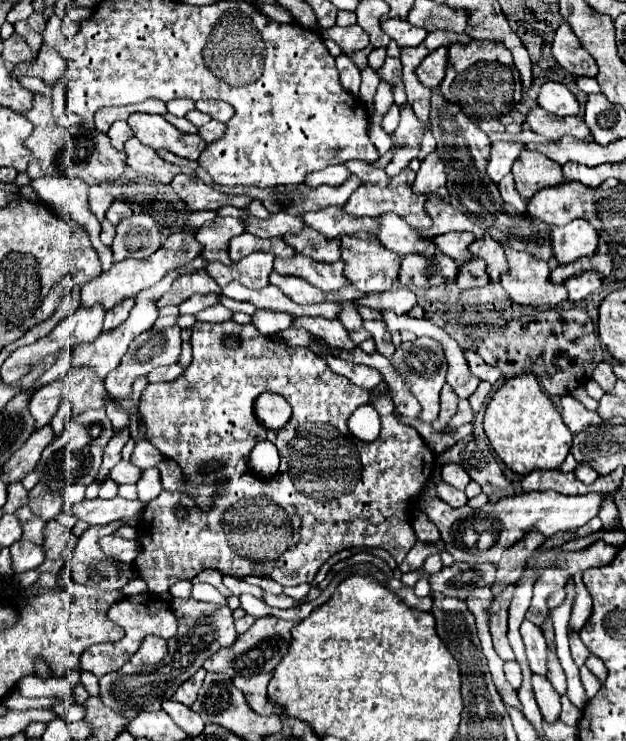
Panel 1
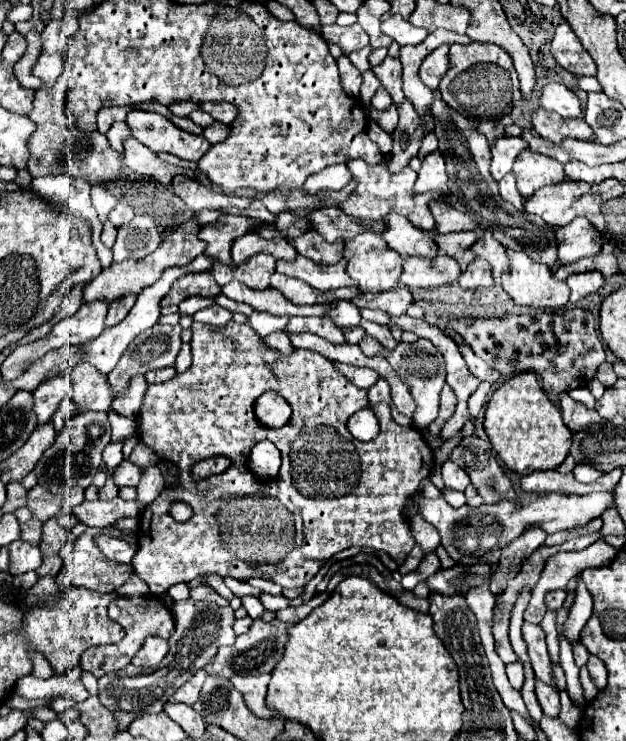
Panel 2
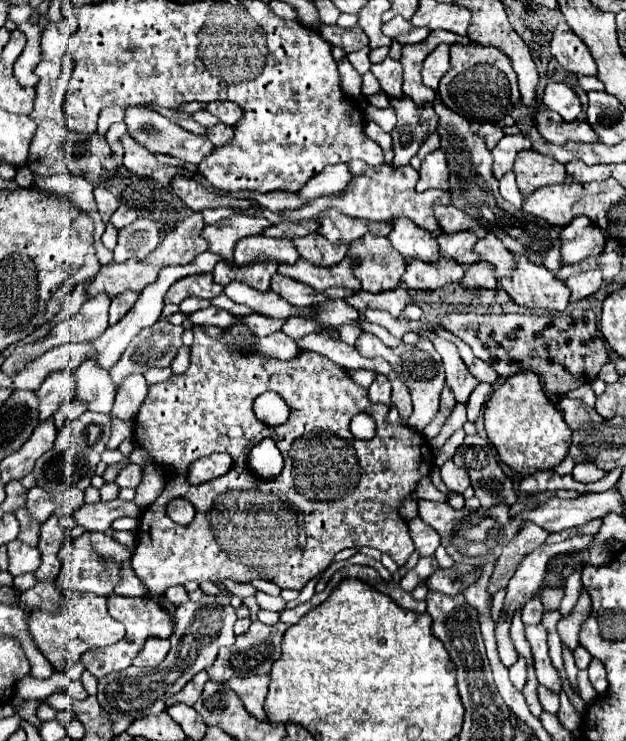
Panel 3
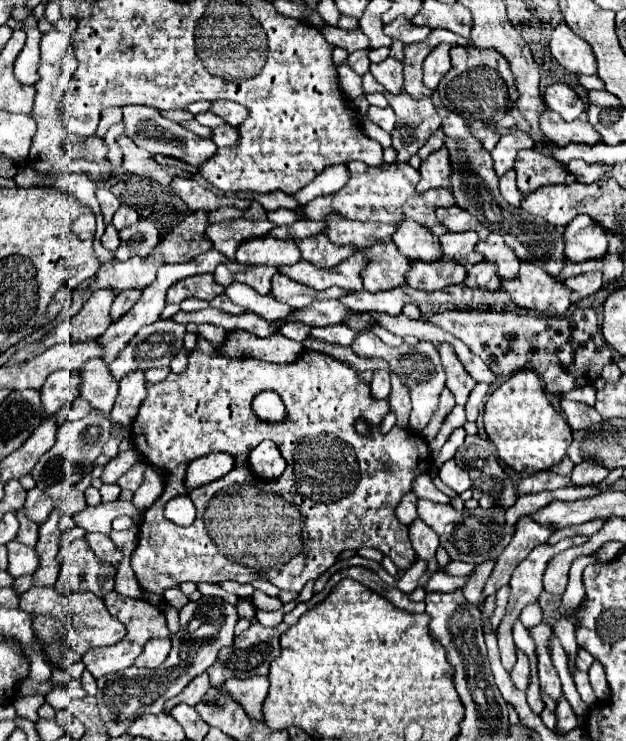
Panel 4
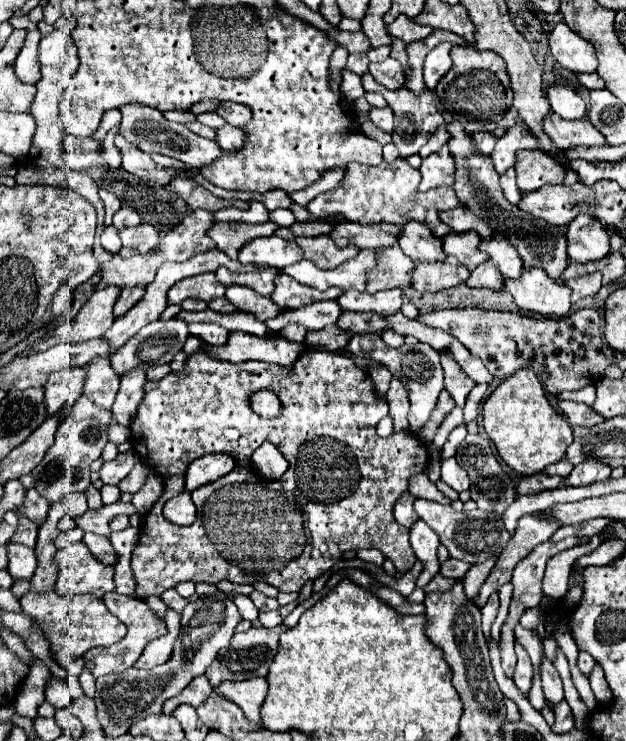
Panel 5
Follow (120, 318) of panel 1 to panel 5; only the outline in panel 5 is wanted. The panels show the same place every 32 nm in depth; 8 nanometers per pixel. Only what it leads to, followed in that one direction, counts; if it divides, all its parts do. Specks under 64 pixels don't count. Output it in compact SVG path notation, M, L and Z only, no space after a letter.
M124 288L114 304L114 316L124 316L144 294L144 288Z

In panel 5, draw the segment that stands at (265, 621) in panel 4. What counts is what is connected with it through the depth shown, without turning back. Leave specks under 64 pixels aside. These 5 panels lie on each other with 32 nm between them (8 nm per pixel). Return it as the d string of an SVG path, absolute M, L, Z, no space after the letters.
M292 602L289 605L284 607L280 607L278 610L270 611L270 612L261 612L259 613L258 619L261 624L266 628L273 628L282 624L284 618L292 612L296 605L301 602Z

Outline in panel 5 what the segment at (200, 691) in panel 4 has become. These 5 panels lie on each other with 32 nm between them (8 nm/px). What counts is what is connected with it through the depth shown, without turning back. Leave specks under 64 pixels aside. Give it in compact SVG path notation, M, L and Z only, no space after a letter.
M206 674L196 676L196 678L194 678L194 680L192 680L192 682L178 694L178 696L166 700L162 712L172 714L172 710L174 710L176 706L180 706L180 704L190 704L190 706L196 708L198 704L202 704L202 700L206 700L206 696L210 694L210 690L212 690L212 686L210 686Z

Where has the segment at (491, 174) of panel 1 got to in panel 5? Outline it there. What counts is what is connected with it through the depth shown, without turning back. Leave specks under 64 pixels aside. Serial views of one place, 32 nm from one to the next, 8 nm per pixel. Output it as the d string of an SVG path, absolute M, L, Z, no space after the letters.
M516 124L502 138L498 138L496 148L490 154L490 158L494 162L494 168L496 168L498 174L504 174L508 168L514 166L516 152L520 148L538 148L538 140L528 130L524 130L522 126Z

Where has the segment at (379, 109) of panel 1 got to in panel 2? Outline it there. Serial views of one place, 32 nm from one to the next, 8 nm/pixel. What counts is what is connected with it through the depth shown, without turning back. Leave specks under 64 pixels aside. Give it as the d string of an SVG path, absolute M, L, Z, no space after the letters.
M380 86L378 92L374 94L374 98L372 98L372 106L374 106L376 110L380 110L380 112L384 112L384 110L388 110L388 108L392 106L392 96L388 94L388 90L386 90L384 86Z

